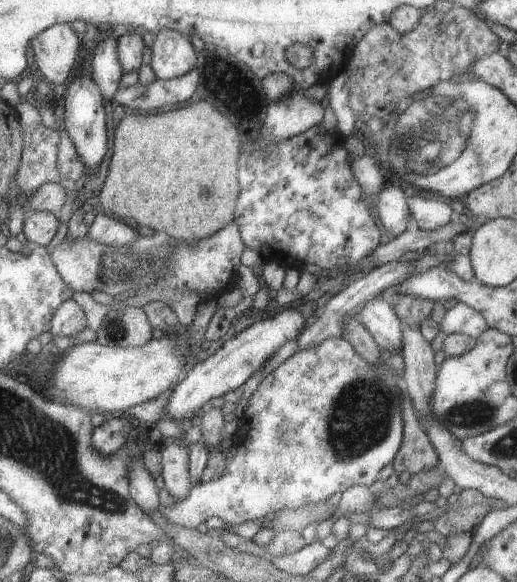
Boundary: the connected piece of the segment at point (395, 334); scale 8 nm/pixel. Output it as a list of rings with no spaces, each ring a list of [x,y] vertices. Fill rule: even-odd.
[[[380,295],[364,308],[360,319],[374,334],[381,347],[390,352],[404,352],[404,322],[391,300]]]

